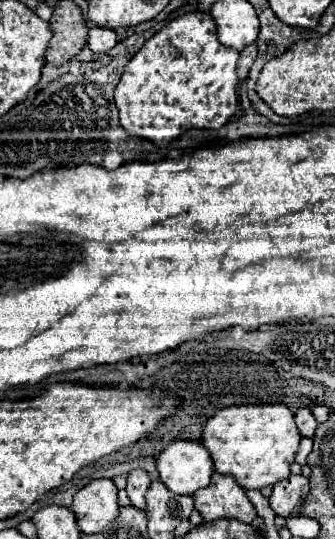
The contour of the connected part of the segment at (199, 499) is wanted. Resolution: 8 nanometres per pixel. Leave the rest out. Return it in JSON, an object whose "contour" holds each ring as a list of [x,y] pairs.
{"contour":[[[215,473],[211,477],[209,487],[197,491],[193,499],[195,509],[201,513],[205,523],[221,517],[233,517],[237,521],[251,523],[257,517],[255,507],[245,495],[245,489],[237,485],[231,475]]]}

